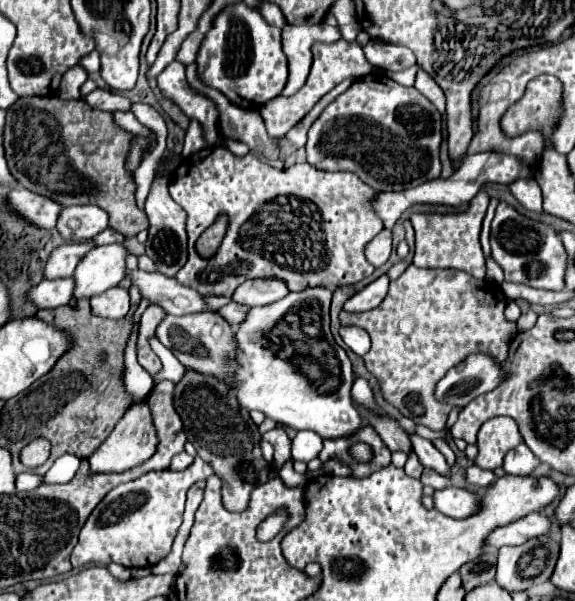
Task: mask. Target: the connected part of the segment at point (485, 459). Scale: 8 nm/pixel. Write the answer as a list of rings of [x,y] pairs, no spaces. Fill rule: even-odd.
[[[508,416],[492,418],[484,422],[478,432],[478,458],[474,460],[480,468],[494,470],[502,466],[504,454],[522,442],[522,434],[518,432],[516,422]]]

